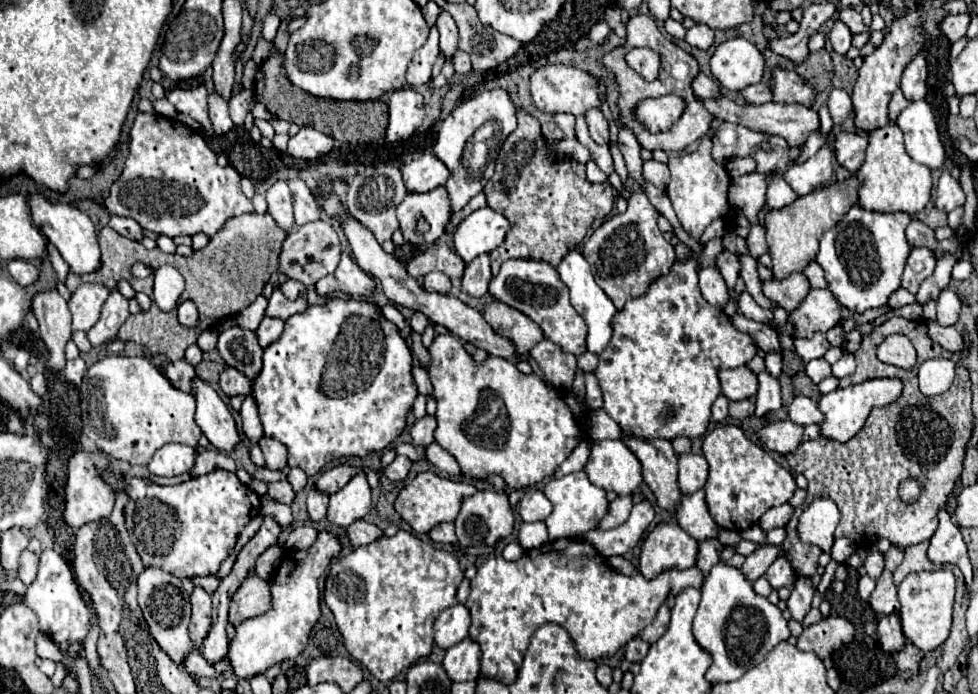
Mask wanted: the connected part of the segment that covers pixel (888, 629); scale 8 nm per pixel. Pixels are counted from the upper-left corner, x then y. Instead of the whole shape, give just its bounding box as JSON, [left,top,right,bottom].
[877,614,905,654]

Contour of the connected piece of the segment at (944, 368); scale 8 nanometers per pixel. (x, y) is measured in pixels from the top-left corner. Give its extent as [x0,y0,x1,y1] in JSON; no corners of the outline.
[919,358,955,396]

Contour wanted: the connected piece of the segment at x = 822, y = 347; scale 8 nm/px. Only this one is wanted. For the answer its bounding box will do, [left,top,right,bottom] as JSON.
[795,332,831,362]

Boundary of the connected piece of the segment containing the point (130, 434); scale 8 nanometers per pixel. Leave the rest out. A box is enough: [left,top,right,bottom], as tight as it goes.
[81,354,201,464]

